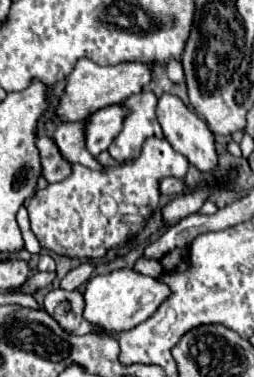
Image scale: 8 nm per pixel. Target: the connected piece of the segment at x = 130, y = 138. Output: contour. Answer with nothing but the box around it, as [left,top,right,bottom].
[109,90,165,162]

